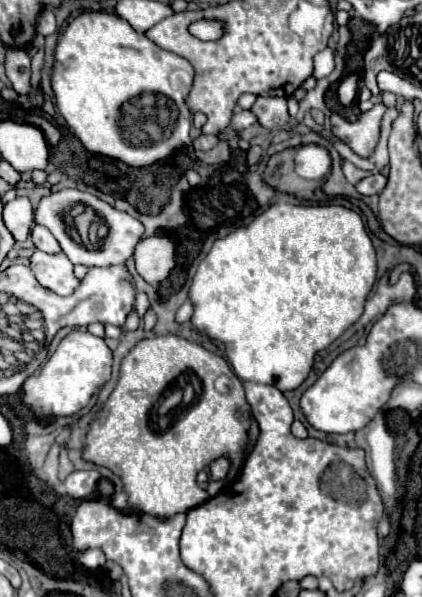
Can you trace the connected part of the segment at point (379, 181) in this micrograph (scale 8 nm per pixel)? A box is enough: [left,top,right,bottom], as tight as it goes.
[355,172,387,196]

